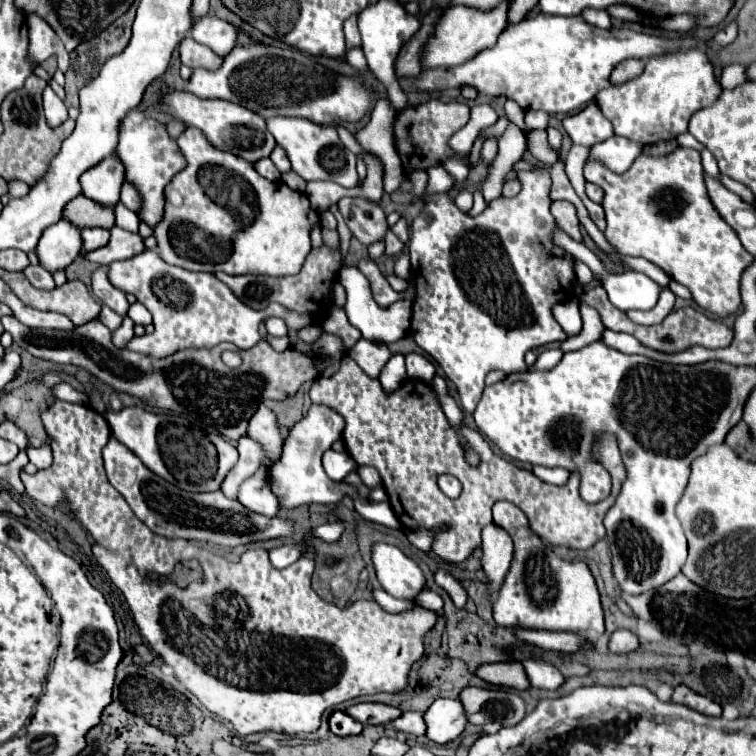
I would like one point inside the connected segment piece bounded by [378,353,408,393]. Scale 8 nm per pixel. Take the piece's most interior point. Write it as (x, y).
(393, 375)

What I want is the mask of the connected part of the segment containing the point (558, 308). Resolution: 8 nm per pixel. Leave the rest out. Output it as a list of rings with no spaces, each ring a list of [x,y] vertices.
[[[566,301],[566,303],[558,303],[552,307],[552,315],[554,319],[562,325],[562,329],[572,337],[578,335],[582,329],[582,319],[580,319],[580,311],[578,311],[578,301]]]

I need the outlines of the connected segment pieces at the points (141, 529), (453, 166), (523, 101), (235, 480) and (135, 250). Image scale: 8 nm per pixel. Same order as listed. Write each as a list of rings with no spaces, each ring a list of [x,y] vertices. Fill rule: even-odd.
[[[54,401],[54,405],[50,405],[48,409],[40,411],[40,419],[46,427],[46,433],[50,437],[50,447],[52,447],[53,462],[48,469],[39,470],[33,477],[25,477],[21,474],[21,480],[25,487],[26,494],[33,500],[41,502],[42,504],[49,507],[56,507],[59,504],[66,503],[71,508],[77,519],[80,519],[80,523],[90,531],[90,535],[94,537],[96,545],[92,549],[96,561],[108,571],[112,583],[122,591],[132,615],[134,615],[134,621],[140,629],[140,635],[142,639],[150,645],[150,649],[160,655],[164,659],[164,663],[172,665],[174,671],[176,671],[176,679],[180,683],[184,683],[188,687],[188,691],[192,691],[196,695],[196,699],[208,709],[212,711],[214,715],[218,715],[218,711],[222,715],[218,715],[220,719],[228,721],[236,733],[240,735],[250,735],[250,733],[258,733],[258,731],[276,731],[276,733],[288,733],[288,735],[294,735],[294,733],[308,733],[308,731],[316,731],[320,727],[320,717],[322,713],[328,709],[328,707],[334,707],[342,701],[348,701],[348,699],[354,699],[354,697],[360,697],[360,695],[374,695],[374,693],[380,693],[380,691],[386,691],[386,693],[396,693],[396,691],[402,691],[406,687],[406,681],[408,681],[408,671],[412,667],[414,661],[418,661],[422,655],[424,655],[424,637],[426,633],[436,625],[436,619],[438,619],[438,613],[434,611],[426,611],[426,609],[418,609],[412,607],[408,611],[402,611],[402,613],[386,613],[380,605],[376,605],[374,601],[354,601],[350,607],[336,607],[332,603],[326,603],[322,601],[314,589],[310,587],[310,575],[314,571],[314,553],[312,549],[306,549],[306,553],[296,561],[292,563],[290,567],[286,569],[274,569],[270,559],[268,559],[268,553],[264,549],[248,549],[242,559],[238,563],[232,563],[224,557],[218,557],[210,551],[202,551],[198,549],[196,545],[192,545],[190,541],[184,541],[184,539],[166,539],[166,537],[160,537],[156,533],[152,533],[130,509],[130,505],[124,501],[124,497],[108,483],[108,477],[106,477],[106,471],[104,471],[104,461],[102,461],[102,447],[108,443],[110,439],[110,429],[108,429],[108,421],[104,419],[104,415],[100,415],[98,411],[94,411],[90,405],[78,405],[78,403],[68,403],[68,401]],[[184,559],[196,559],[202,563],[204,567],[204,575],[206,575],[206,581],[204,583],[192,583],[188,585],[186,589],[180,589],[178,585],[160,585],[160,583],[154,583],[154,579],[148,577],[148,573],[156,573],[156,575],[170,575],[174,571],[174,565],[178,561],[184,561]]]
[[[452,157],[448,161],[444,161],[444,169],[458,181],[462,183],[468,175],[468,165],[464,163],[464,157]]]
[[[532,11],[520,23],[510,23],[498,37],[494,47],[480,51],[470,61],[450,69],[424,69],[416,77],[416,89],[420,91],[444,91],[474,87],[478,93],[492,97],[506,97],[516,101],[524,111],[546,111],[548,115],[570,113],[590,103],[598,91],[610,87],[610,73],[616,63],[636,57],[650,59],[672,51],[684,51],[700,47],[698,39],[660,39],[632,29],[602,31],[592,27],[582,17],[558,17]]]
[[[246,435],[238,441],[238,453],[240,453],[240,459],[238,459],[236,467],[228,473],[228,477],[222,483],[222,493],[230,499],[236,499],[236,493],[238,493],[242,481],[246,481],[248,477],[252,477],[252,473],[256,473],[256,469],[260,467],[260,461],[262,461],[260,457],[264,457],[262,447]]]
[[[112,227],[110,233],[112,233],[112,237],[110,237],[108,245],[104,245],[96,251],[90,251],[90,253],[82,251],[82,257],[88,261],[94,261],[98,265],[110,265],[112,261],[130,259],[144,251],[144,243],[138,233],[124,231],[122,227]]]

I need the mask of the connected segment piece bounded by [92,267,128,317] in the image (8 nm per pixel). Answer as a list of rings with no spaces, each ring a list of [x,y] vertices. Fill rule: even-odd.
[[[98,267],[94,273],[92,273],[92,291],[94,295],[100,299],[102,305],[110,307],[112,311],[116,311],[118,315],[126,315],[128,311],[128,301],[126,301],[126,295],[118,289],[114,289],[114,285],[108,281],[106,277],[106,267]]]

